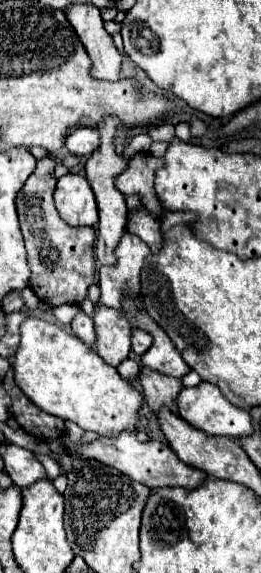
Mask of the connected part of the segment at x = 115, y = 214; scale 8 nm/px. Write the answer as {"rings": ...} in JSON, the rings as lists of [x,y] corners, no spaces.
{"rings":[[[103,119],[103,123],[99,123],[99,135],[101,135],[101,145],[99,151],[95,151],[95,155],[91,155],[85,163],[85,171],[87,171],[87,181],[91,185],[91,189],[95,191],[95,199],[99,205],[99,225],[97,225],[97,243],[95,243],[95,255],[97,261],[101,265],[111,265],[115,263],[115,247],[119,245],[119,239],[123,237],[123,233],[127,231],[127,203],[125,203],[125,195],[121,191],[117,191],[115,187],[115,175],[119,175],[119,171],[123,171],[123,167],[127,165],[127,159],[123,155],[119,155],[115,151],[113,145],[113,137],[115,131],[119,127],[119,119]]]}

